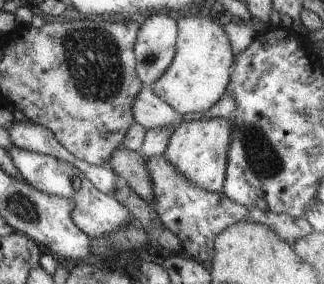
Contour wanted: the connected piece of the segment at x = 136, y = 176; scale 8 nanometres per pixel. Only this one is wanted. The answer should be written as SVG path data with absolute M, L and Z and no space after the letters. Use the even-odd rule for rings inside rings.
M121 144L111 153L109 163L141 198L147 202L154 201L154 190L146 160L137 151L127 149Z

